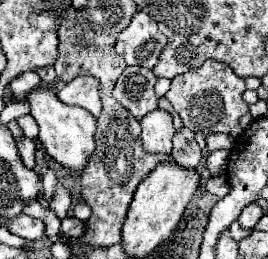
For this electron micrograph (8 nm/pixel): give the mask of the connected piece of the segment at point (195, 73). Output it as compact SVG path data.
M208 60L198 70L190 70L186 74L180 74L172 78L170 90L164 94L166 100L170 100L174 112L180 116L182 126L192 130L194 134L230 134L238 136L242 132L240 118L248 114L248 104L244 102L242 94L246 90L246 82L232 72L222 62Z

